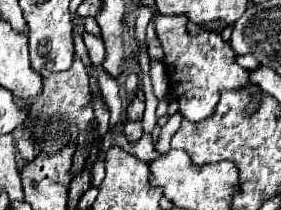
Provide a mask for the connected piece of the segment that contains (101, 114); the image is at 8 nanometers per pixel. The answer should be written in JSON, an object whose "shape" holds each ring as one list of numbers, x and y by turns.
{"shape":[[92,97,92,103,94,103,94,109,96,109,96,121,98,121,98,135,100,135,100,141,104,139,104,135,108,133,108,119,110,119,110,113,106,111,104,103,96,97]]}

